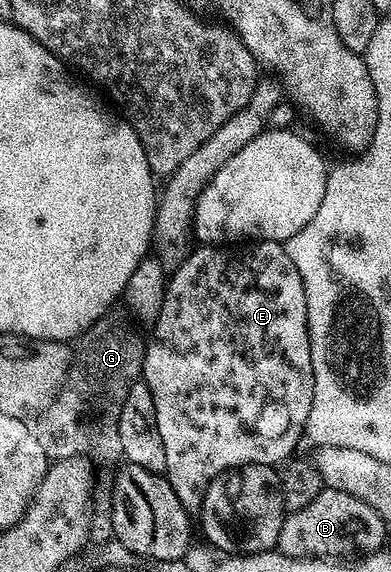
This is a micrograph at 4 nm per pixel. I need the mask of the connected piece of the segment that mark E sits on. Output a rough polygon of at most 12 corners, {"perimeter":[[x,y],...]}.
{"perimeter":[[277,241],[192,248],[141,380],[184,510],[313,401]]}

